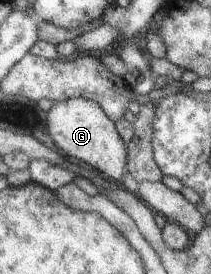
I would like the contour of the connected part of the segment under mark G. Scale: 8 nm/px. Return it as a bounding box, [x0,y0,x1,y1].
[46,98,126,181]

